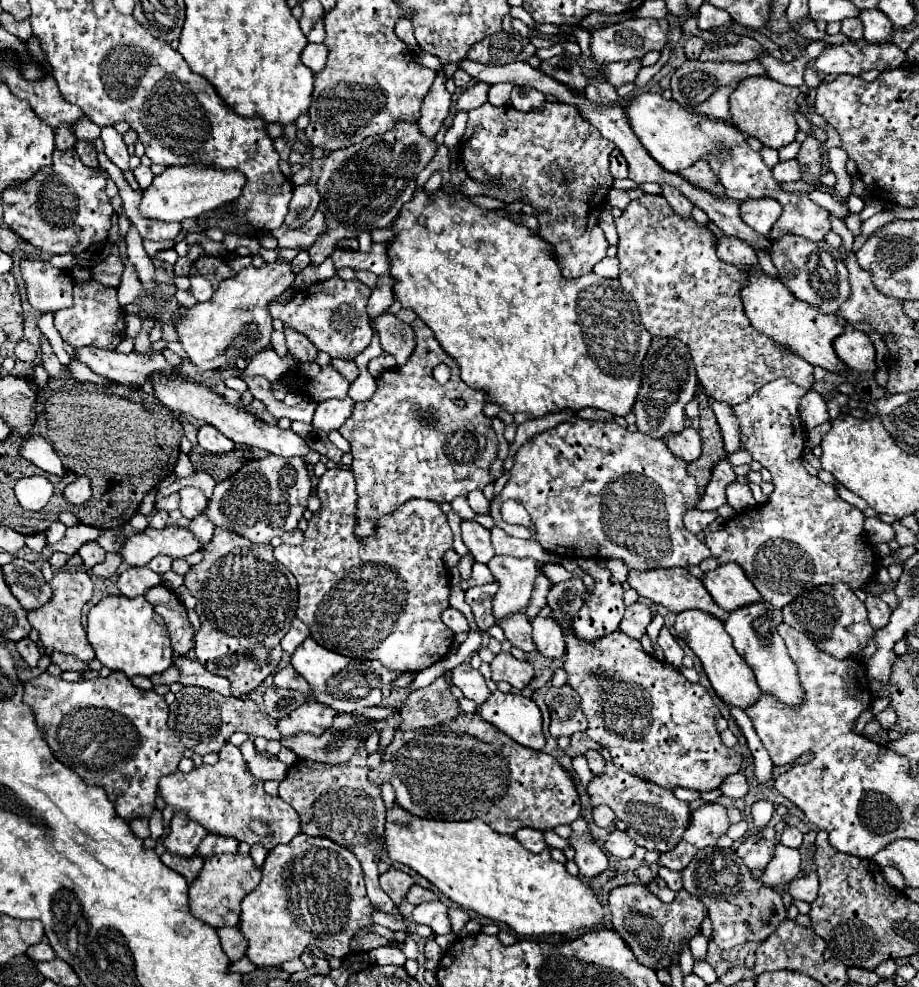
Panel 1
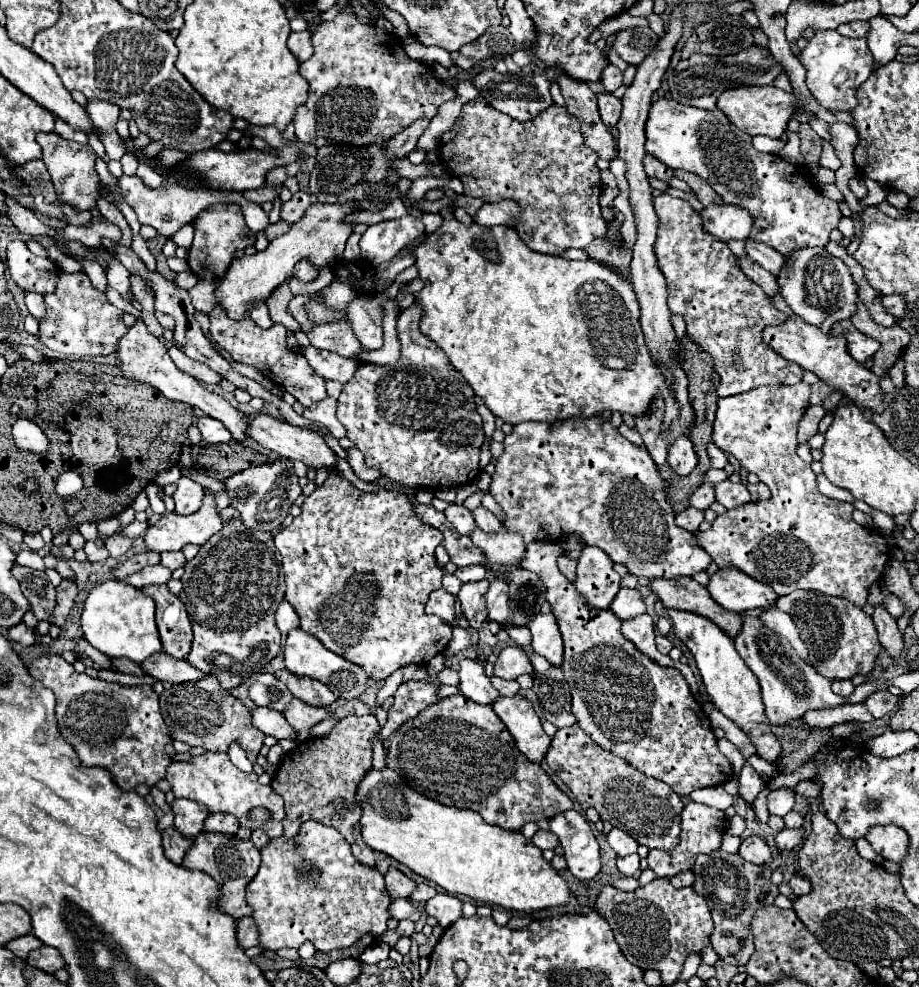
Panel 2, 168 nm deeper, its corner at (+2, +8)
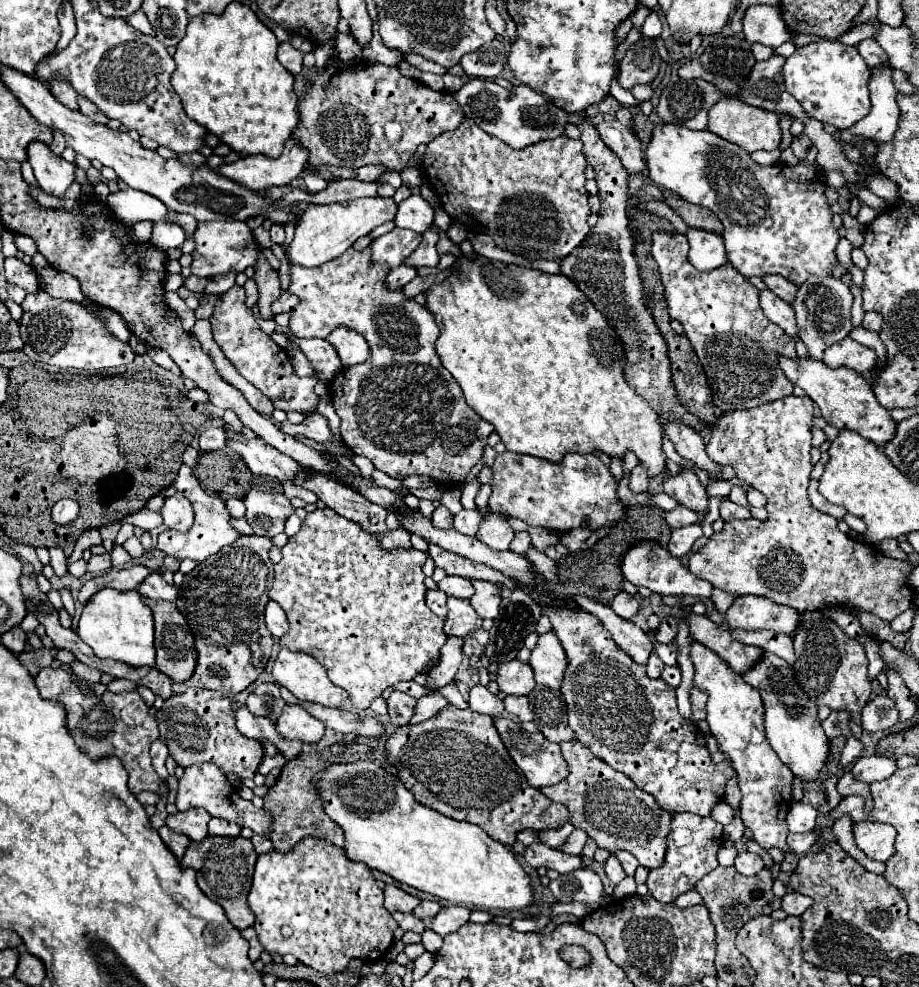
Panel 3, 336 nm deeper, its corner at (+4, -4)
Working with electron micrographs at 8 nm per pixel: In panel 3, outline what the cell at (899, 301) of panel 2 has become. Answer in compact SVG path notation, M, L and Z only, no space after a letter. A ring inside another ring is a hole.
M866 313L862 319L862 327L868 331L880 331L882 327L882 315L880 313Z

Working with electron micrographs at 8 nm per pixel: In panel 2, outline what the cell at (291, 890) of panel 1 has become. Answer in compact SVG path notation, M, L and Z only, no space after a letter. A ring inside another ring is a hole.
M306 821L292 839L270 839L260 853L262 865L246 887L246 903L254 909L252 917L258 925L258 941L262 949L298 949L308 939L314 943L316 951L328 953L332 949L350 947L364 933L372 933L376 937L386 931L386 921L390 919L388 905L392 901L384 889L384 877L378 871L360 865L352 857L350 843L334 827L326 827L318 821Z

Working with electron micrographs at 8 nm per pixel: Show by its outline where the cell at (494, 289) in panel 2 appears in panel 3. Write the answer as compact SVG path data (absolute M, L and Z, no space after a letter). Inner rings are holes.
M460 257L460 273L454 269L454 273L448 279L448 285L434 285L430 291L426 291L428 297L428 309L434 315L434 321L440 329L440 337L436 341L436 353L442 361L442 365L452 373L456 383L460 385L466 403L488 423L494 425L494 431L500 435L502 443L508 451L534 455L552 463L560 463L566 453L606 453L608 457L624 459L628 451L632 451L640 465L646 467L648 477L656 477L666 469L666 455L660 449L662 441L662 427L656 421L656 413L652 407L648 407L648 401L644 397L636 395L636 391L624 381L624 353L622 345L616 337L616 331L612 331L610 323L600 315L600 311L594 309L594 305L580 293L580 289L562 273L550 275L538 269L526 269L520 265L508 265L502 261L490 261L484 257L476 257L474 261L468 261L466 257Z

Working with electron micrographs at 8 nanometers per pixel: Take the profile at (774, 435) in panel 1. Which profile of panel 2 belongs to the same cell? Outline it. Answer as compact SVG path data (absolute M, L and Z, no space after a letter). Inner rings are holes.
M798 383L774 387L762 385L734 397L718 399L712 441L720 449L730 451L742 467L756 473L758 479L770 487L772 497L768 501L754 501L736 509L728 509L726 513L716 517L710 529L698 531L696 539L720 569L736 567L756 581L770 585L776 595L788 595L796 589L814 589L826 595L846 597L854 605L862 607L868 597L868 587L884 573L884 567L888 563L888 547L884 537L878 535L876 529L866 529L852 519L852 503L830 501L830 497L822 497L822 493L818 493L814 471L796 455L796 431L806 411L808 397L810 385Z

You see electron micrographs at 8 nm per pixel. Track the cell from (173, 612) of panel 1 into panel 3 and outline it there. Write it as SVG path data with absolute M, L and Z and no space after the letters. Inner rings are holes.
M146 599L146 605L152 609L154 623L156 623L156 641L154 641L156 669L160 669L160 673L170 677L172 681L186 681L188 677L192 677L196 669L196 649L194 649L196 645L194 645L192 629L186 627L186 619L184 615L180 615L174 603Z

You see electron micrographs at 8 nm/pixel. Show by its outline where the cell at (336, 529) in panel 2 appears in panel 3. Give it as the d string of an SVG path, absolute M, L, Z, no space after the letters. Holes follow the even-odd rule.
M324 507L324 509L316 509L312 513L308 513L308 517L304 519L300 531L282 547L282 559L280 563L274 565L274 585L270 589L270 599L274 599L276 603L280 603L280 607L286 611L286 617L288 617L288 623L290 623L290 629L288 633L278 639L278 645L282 649L290 649L290 651L304 651L308 655L312 655L314 659L318 659L318 663L328 671L328 679L342 687L352 705L358 709L358 711L364 711L370 707L372 699L378 697L384 689L400 683L400 681L412 681L414 675L418 673L424 673L424 669L434 663L440 655L440 649L442 645L446 643L446 633L442 629L444 621L440 617L436 617L424 603L424 593L426 593L426 587L424 587L424 573L422 573L422 565L426 561L426 553L418 551L418 549L396 549L396 553L388 553L388 551L382 551L376 537L366 533L360 525L356 525L354 521L348 521L346 517L334 513L332 509Z

